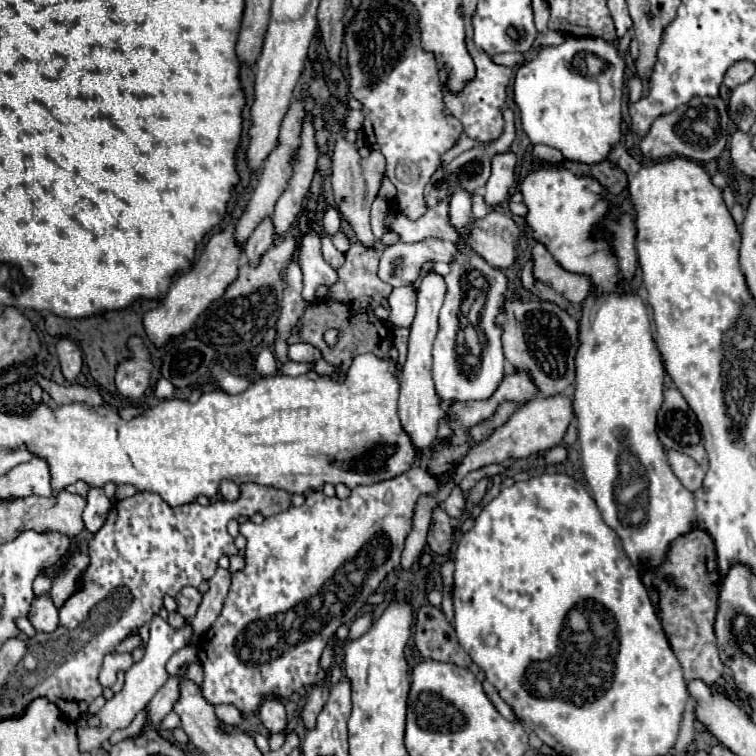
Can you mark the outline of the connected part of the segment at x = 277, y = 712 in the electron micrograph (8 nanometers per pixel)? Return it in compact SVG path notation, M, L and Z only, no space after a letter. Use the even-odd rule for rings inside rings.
M265 698L259 708L259 716L263 726L269 730L269 746L271 750L279 750L285 742L285 736L281 736L285 724L287 724L287 714L285 706L277 698Z

